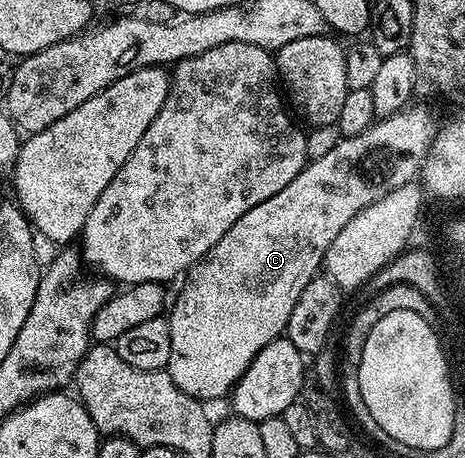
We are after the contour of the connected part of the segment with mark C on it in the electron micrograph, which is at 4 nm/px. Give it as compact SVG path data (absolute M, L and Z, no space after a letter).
M421 103L410 104L395 115L374 120L373 124L367 127L367 131L363 131L359 135L341 137L327 155L306 163L303 171L299 171L299 175L295 175L295 179L291 179L291 183L287 183L287 187L283 187L283 191L271 195L271 199L263 199L263 203L259 203L259 207L251 207L251 211L247 211L247 215L243 215L243 219L239 219L239 223L235 223L235 227L231 227L231 231L227 231L227 235L223 235L223 239L219 239L219 243L215 243L215 247L211 247L211 251L207 251L207 255L188 270L187 276L184 278L184 281L186 280L185 286L182 287L177 302L174 305L172 302L167 313L167 320L171 327L171 359L167 371L171 375L175 387L179 387L179 391L196 397L202 403L210 403L209 401L215 400L216 397L228 398L232 394L234 385L247 371L247 367L251 367L255 355L259 355L259 351L263 351L263 347L267 347L267 343L277 340L286 332L288 319L291 318L291 311L295 308L296 300L299 299L303 289L311 283L314 277L322 272L327 247L331 247L331 243L335 243L335 235L339 235L339 231L343 231L343 227L347 227L347 223L351 223L351 219L355 219L355 215L359 215L359 211L363 211L363 207L375 203L385 193L395 191L396 188L414 180L420 174L421 165L425 162L425 156L433 142L435 121L433 125L432 115L423 106L417 104Z

